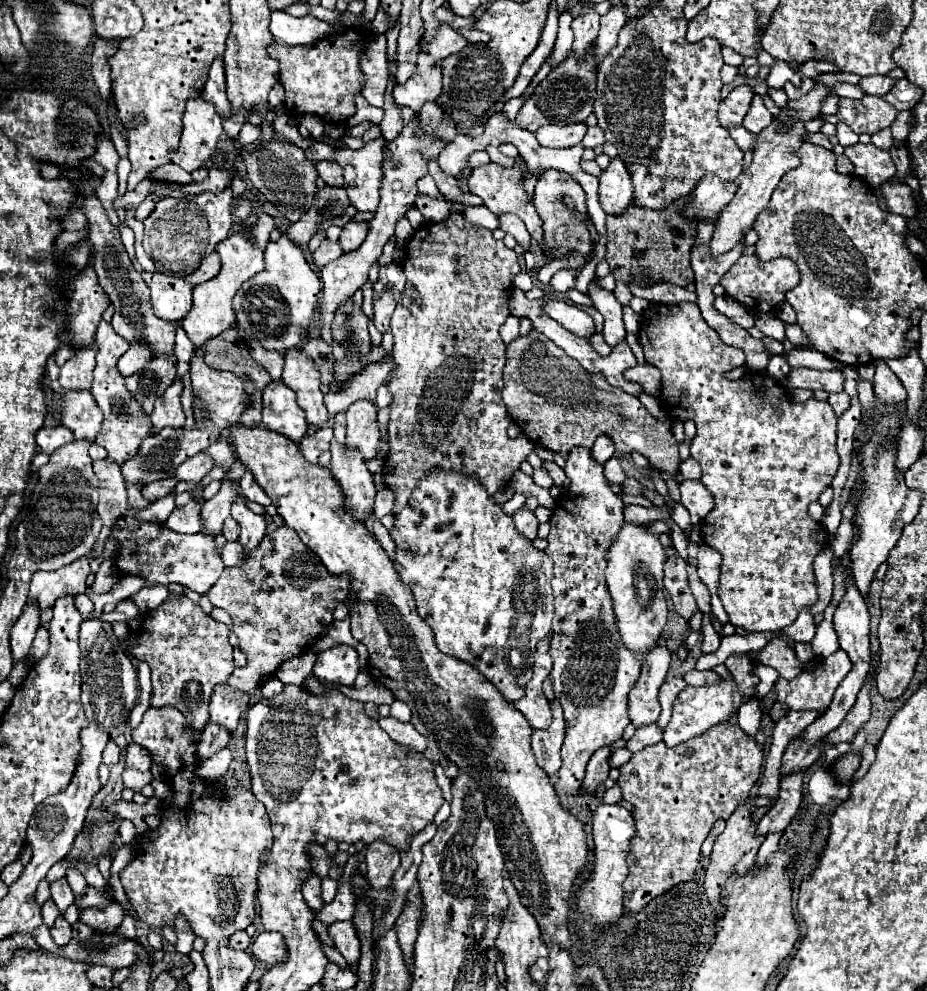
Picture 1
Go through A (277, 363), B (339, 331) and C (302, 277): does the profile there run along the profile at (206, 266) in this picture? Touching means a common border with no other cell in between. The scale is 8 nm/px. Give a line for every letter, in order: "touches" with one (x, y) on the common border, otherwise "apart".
A: apart
B: apart
C: apart

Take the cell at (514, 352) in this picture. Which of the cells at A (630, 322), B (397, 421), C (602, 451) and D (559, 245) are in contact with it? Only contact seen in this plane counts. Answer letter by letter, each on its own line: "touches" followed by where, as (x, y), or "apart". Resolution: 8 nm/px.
A: apart
B: touches (502, 387)
C: touches (610, 439)
D: apart

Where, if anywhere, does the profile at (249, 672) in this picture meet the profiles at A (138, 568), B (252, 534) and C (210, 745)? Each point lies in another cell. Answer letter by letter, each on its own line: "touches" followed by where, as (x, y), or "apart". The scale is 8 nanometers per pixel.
A: touches (217, 581)
B: touches (256, 546)
C: apart

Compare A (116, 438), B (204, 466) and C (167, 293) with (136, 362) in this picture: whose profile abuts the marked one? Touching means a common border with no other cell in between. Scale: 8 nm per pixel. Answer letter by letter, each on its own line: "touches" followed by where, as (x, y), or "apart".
A: touches (118, 360)
B: apart
C: apart

